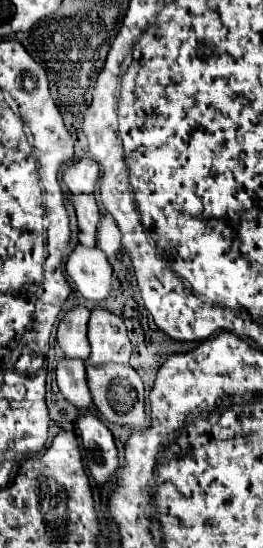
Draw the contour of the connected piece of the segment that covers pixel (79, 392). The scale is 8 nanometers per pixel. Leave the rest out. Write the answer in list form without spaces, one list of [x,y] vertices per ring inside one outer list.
[[[64,359],[58,363],[58,369],[56,369],[56,381],[58,381],[60,393],[78,411],[86,411],[92,403],[84,369],[86,365],[80,359]]]

